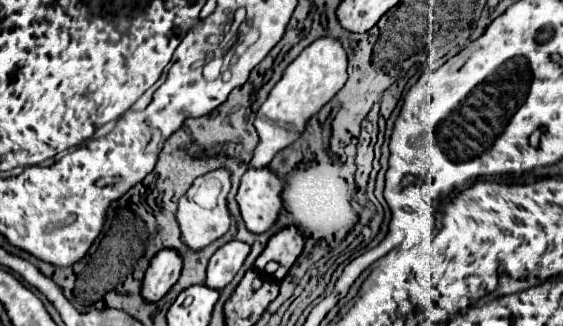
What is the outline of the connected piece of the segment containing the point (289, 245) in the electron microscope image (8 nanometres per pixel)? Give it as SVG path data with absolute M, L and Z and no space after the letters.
M286 227L286 229L282 229L280 233L276 233L276 235L268 241L266 249L264 249L264 251L260 253L260 257L256 259L254 269L256 269L256 271L262 271L266 263L276 261L276 263L280 263L280 267L278 267L278 271L272 275L272 279L274 279L274 281L282 281L284 275L288 273L288 269L294 265L294 261L296 261L298 255L302 253L302 243L304 243L304 239L300 237L300 233L298 233L296 227Z

